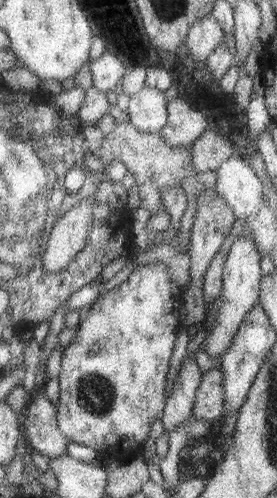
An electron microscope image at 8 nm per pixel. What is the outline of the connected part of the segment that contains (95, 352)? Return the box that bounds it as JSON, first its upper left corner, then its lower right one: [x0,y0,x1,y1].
[58,261,183,454]

